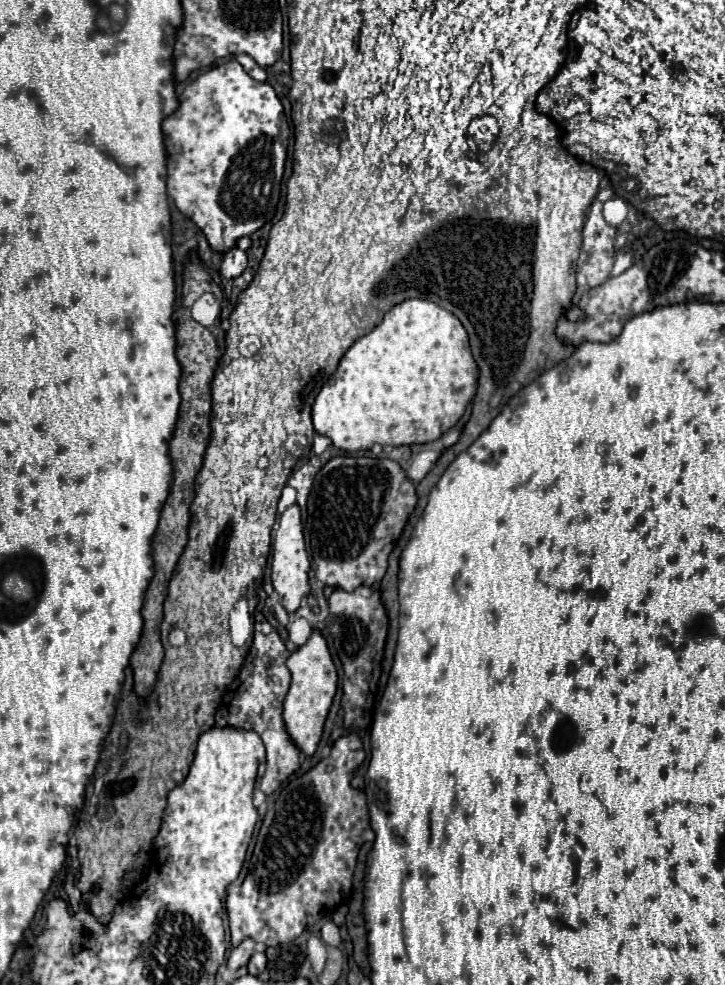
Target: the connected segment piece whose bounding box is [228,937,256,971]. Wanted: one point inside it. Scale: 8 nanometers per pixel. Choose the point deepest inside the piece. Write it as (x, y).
(240, 955)

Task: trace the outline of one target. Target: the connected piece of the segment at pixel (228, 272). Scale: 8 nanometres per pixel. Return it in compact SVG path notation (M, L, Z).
M234 247L234 249L230 249L230 251L224 253L222 265L220 265L220 273L222 273L224 277L234 279L234 277L238 277L244 269L246 269L246 253L244 253L242 249Z

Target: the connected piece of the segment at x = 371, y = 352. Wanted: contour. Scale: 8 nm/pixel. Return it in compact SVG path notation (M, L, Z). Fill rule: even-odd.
M406 299L394 305L378 327L344 353L336 373L316 395L312 407L314 429L326 435L334 447L350 453L372 449L376 443L390 447L430 443L458 423L476 393L476 383L478 367L458 317L428 299Z

